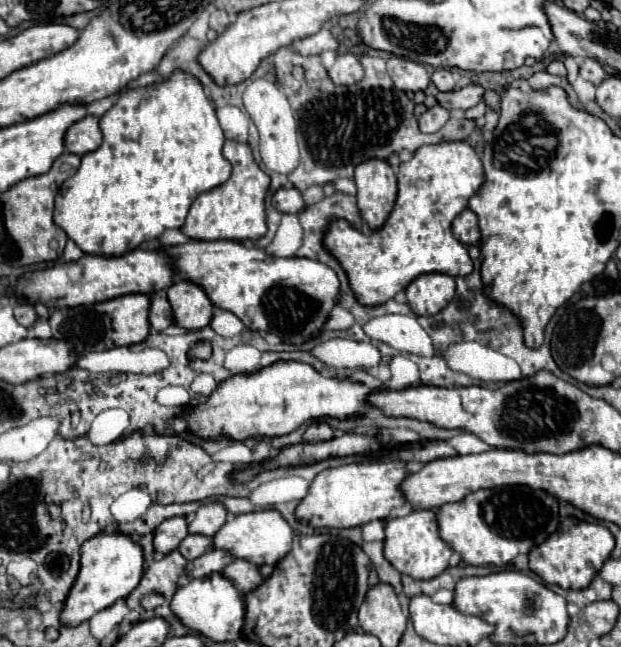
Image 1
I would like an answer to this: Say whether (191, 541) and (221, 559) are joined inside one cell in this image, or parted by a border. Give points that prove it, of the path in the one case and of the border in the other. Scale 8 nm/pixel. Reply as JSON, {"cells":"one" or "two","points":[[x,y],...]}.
{"cells":"two","points":[[190,563],[192,561],[195,561],[198,557],[203,556],[204,553],[207,553],[209,550],[211,550]]}

